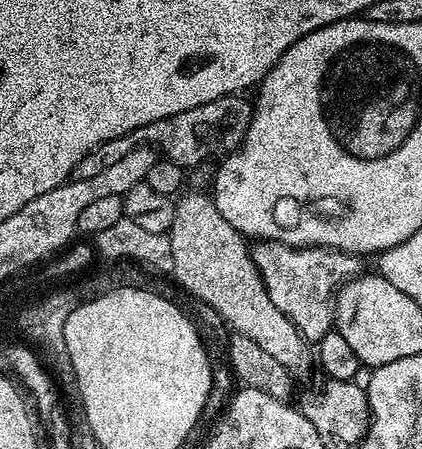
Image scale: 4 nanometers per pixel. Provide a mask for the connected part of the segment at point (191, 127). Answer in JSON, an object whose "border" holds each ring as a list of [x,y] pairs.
{"border":[[[232,95],[213,99],[213,103],[205,103],[201,107],[193,107],[184,113],[173,115],[169,119],[161,119],[157,123],[149,123],[140,129],[134,129],[131,133],[121,135],[117,139],[109,139],[101,143],[99,148],[89,151],[77,167],[73,167],[70,180],[83,180],[98,175],[108,166],[112,166],[117,159],[124,158],[129,152],[139,146],[152,146],[166,160],[182,167],[199,165],[206,157],[211,157],[215,152],[219,155],[238,149],[243,136],[247,134],[253,105],[246,101],[246,96]]]}

